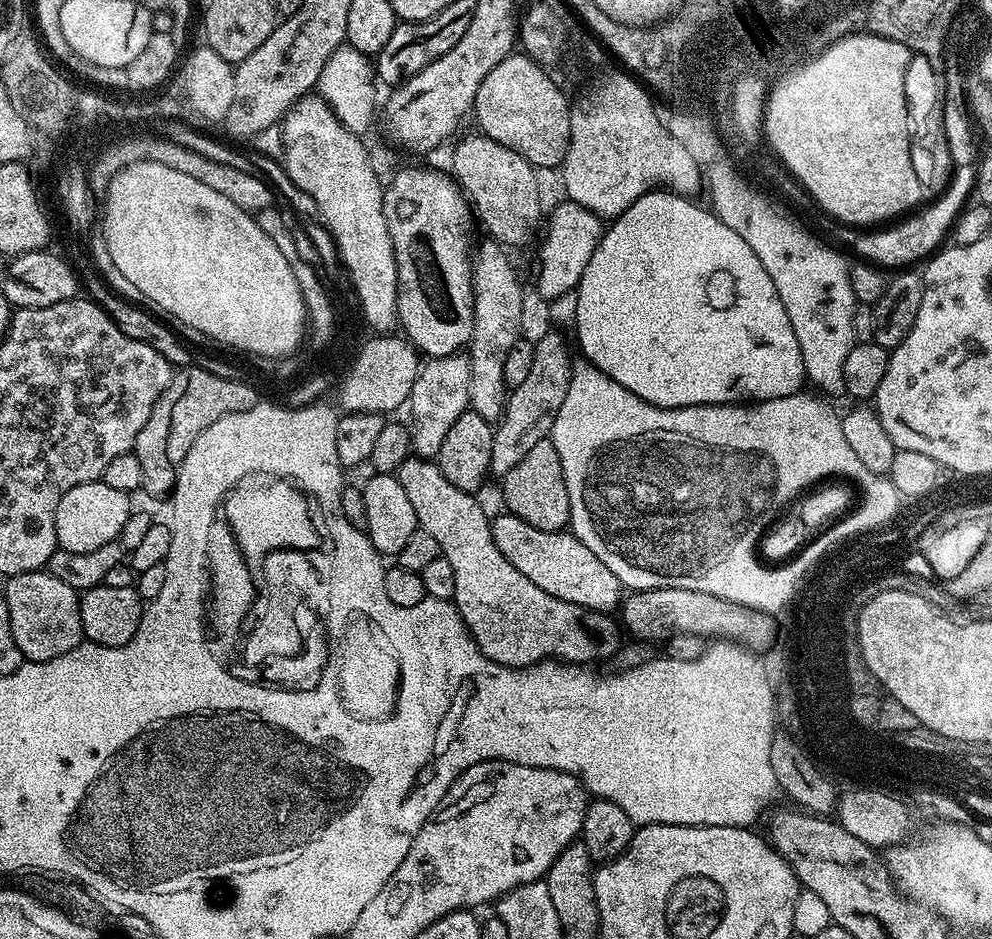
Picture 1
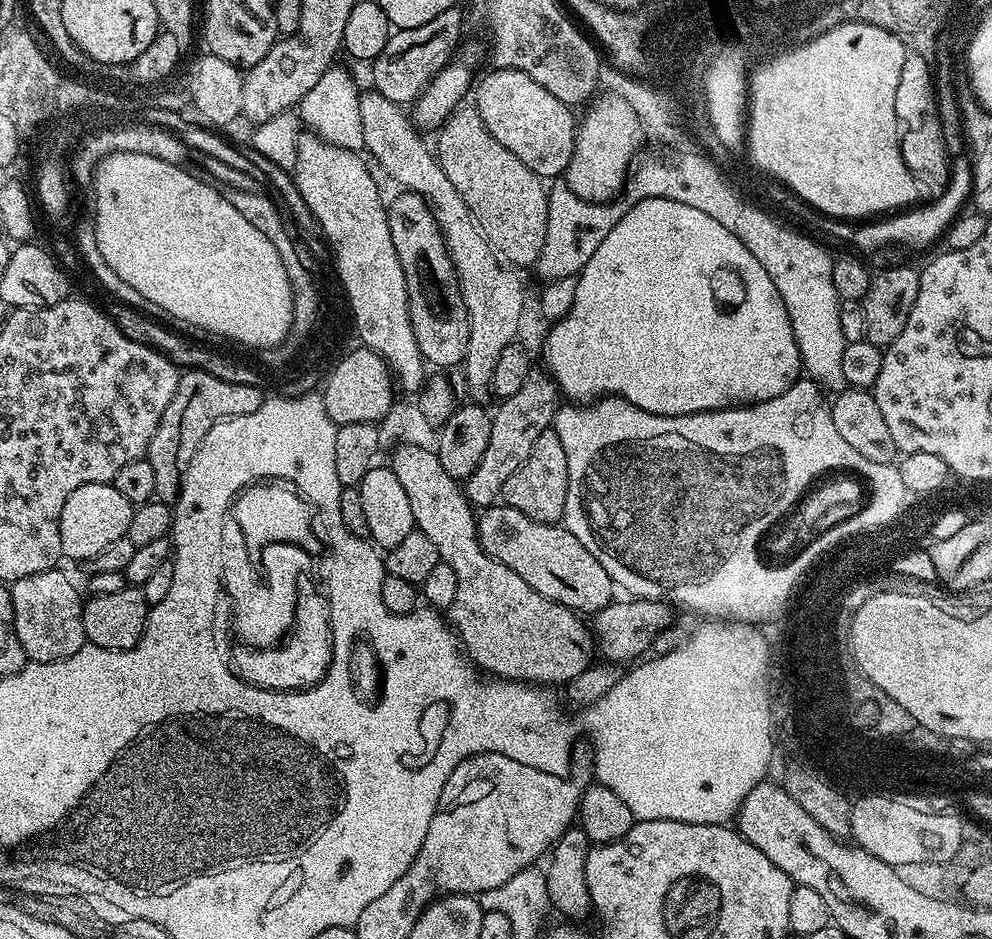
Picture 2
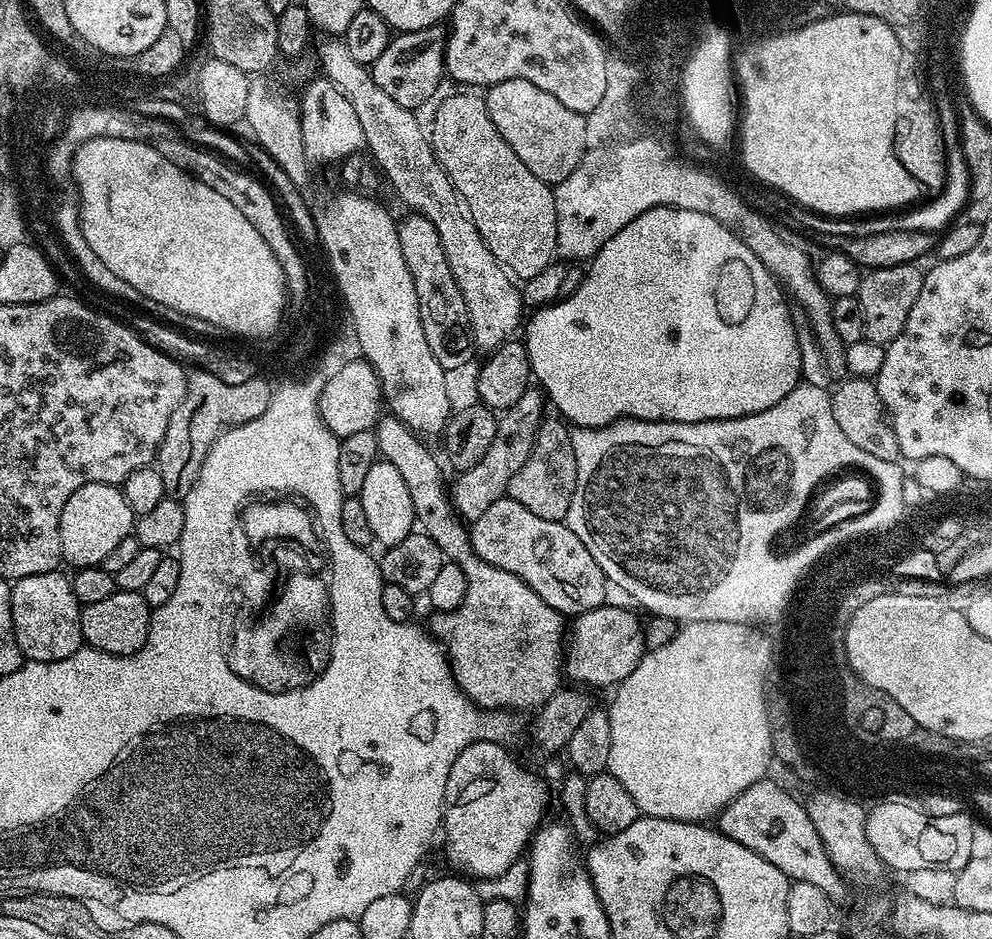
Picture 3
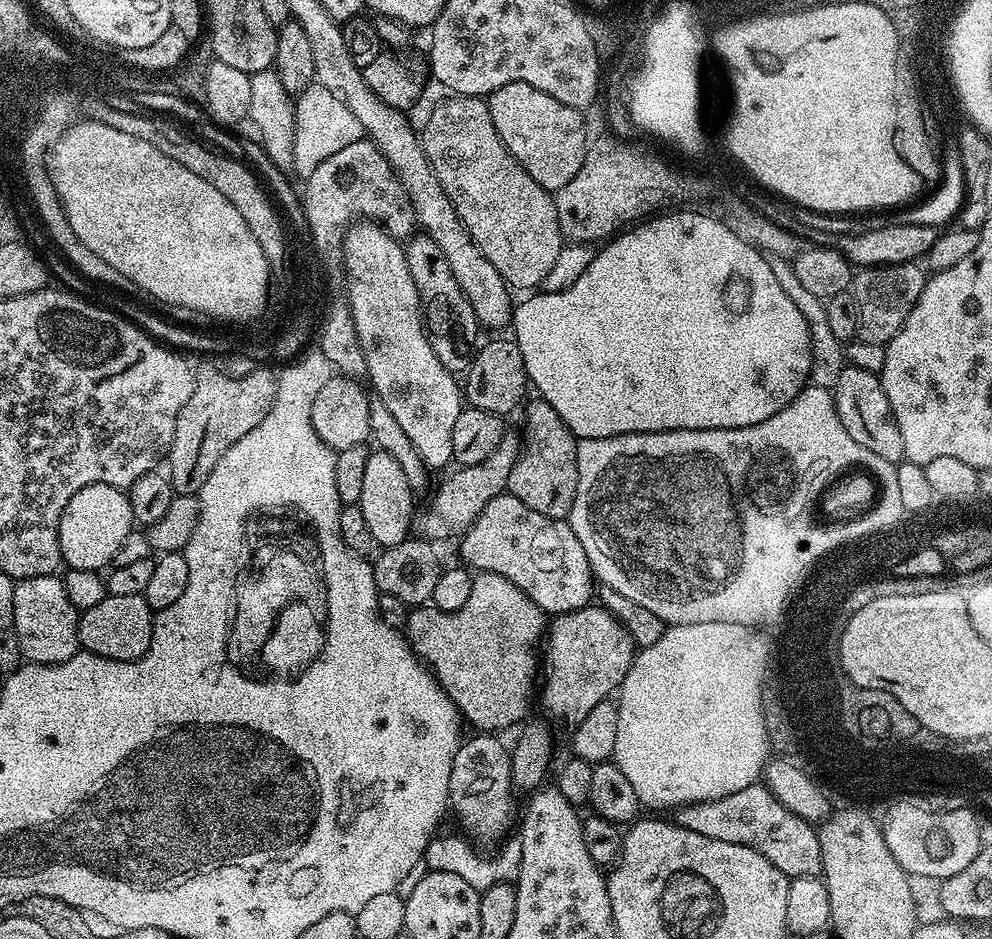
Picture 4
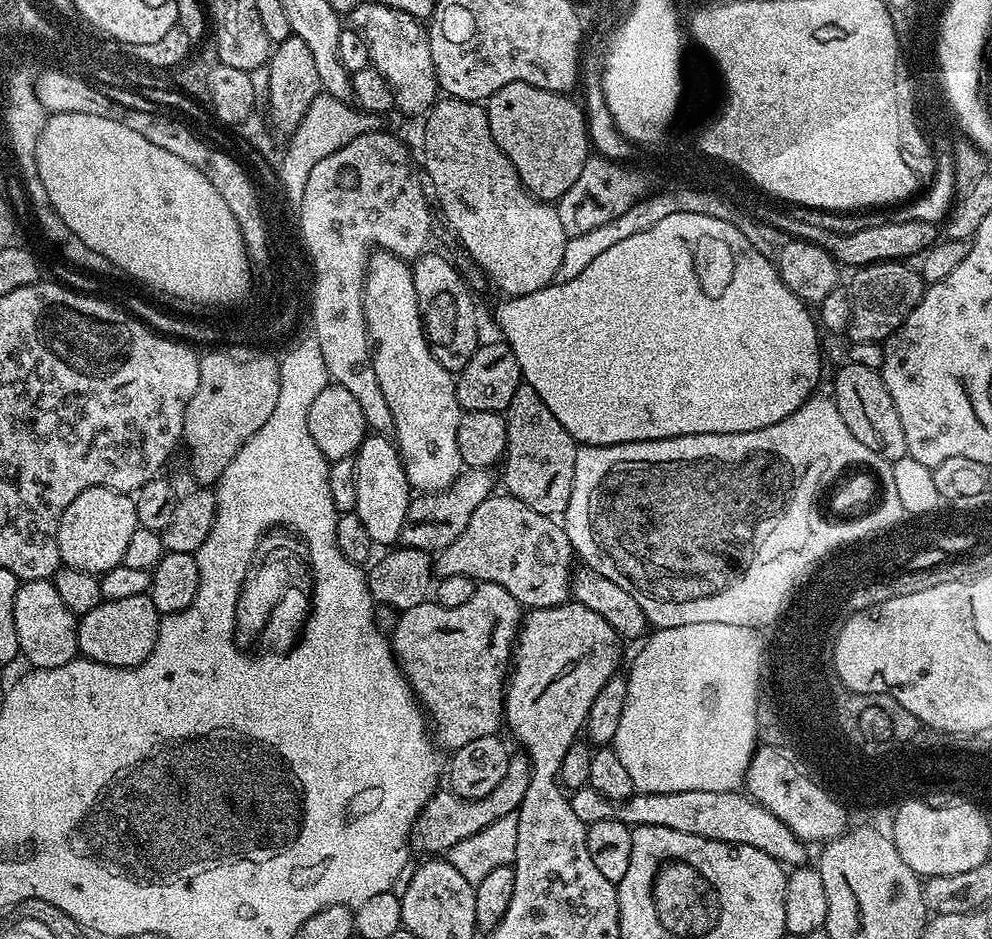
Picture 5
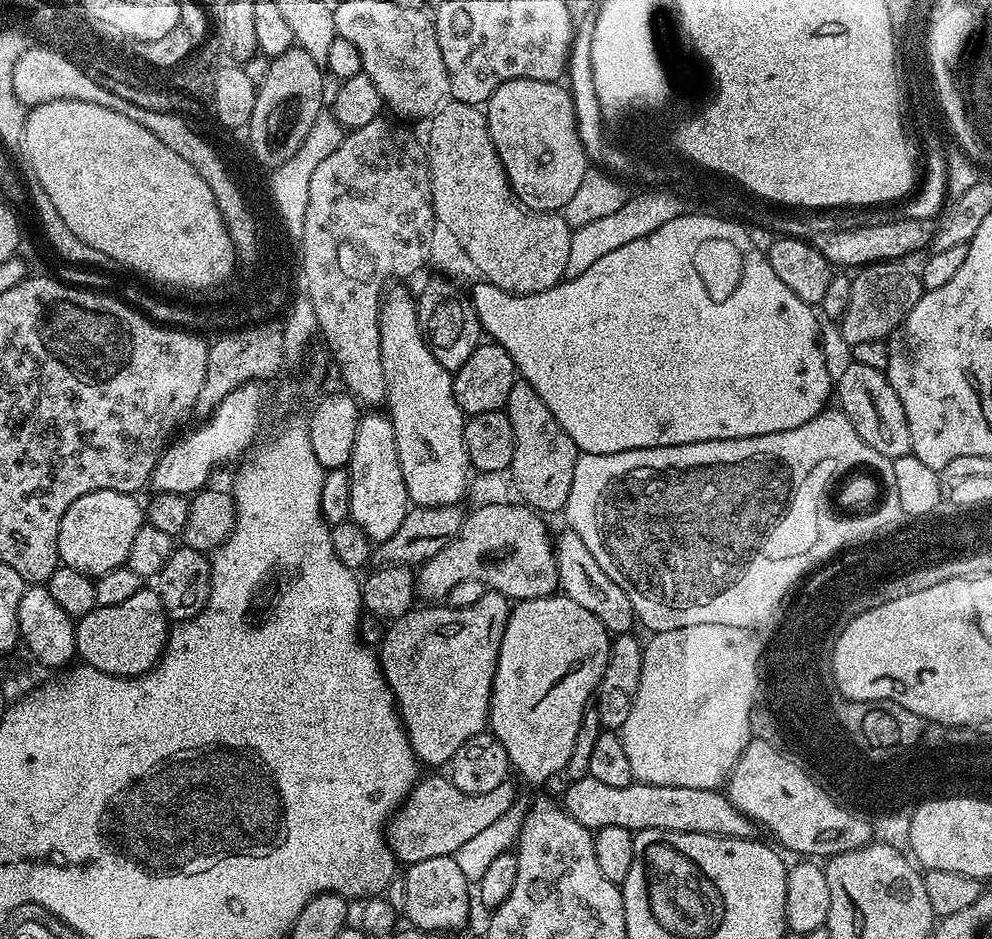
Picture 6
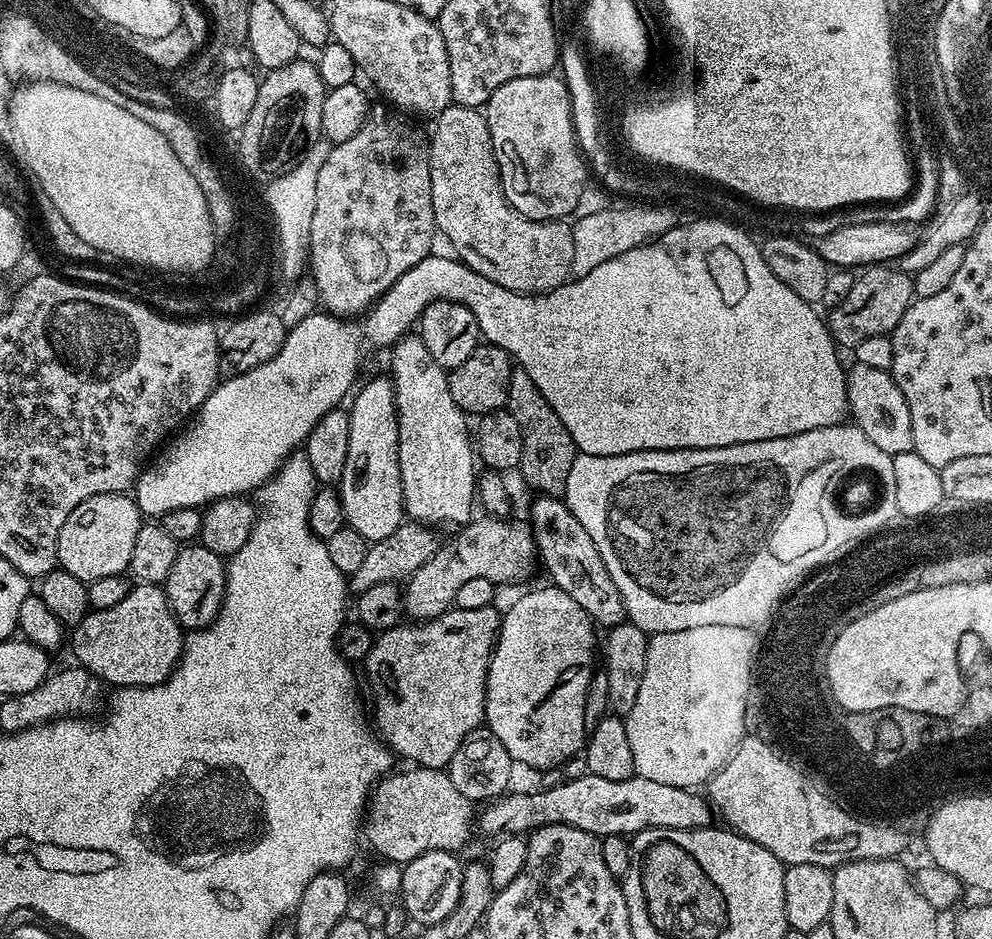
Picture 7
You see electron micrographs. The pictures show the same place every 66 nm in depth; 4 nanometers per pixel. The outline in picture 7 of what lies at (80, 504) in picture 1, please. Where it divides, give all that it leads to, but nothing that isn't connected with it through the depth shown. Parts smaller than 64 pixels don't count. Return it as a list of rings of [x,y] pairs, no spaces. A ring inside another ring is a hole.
[[[115,492],[86,498],[82,506],[74,506],[70,518],[66,518],[62,530],[58,530],[57,565],[64,568],[66,574],[74,574],[74,578],[85,582],[127,573],[134,537],[141,523],[140,507],[131,495]]]

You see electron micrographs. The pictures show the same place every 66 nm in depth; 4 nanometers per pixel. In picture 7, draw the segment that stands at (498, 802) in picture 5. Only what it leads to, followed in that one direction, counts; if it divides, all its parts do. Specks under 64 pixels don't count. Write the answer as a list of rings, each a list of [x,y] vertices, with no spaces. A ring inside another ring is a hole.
[[[408,766],[405,772],[396,770],[377,780],[366,805],[362,836],[378,855],[384,856],[380,858],[399,866],[430,850],[456,854],[471,838],[472,828],[474,832],[478,808],[472,804],[475,804],[473,797],[464,796],[450,782],[447,771]]]

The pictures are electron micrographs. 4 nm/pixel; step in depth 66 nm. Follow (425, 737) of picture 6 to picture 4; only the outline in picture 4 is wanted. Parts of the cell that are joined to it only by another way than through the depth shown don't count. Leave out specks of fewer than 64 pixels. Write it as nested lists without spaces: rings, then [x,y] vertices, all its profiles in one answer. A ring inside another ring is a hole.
[[[476,572],[468,601],[459,610],[436,619],[440,620],[409,619],[406,639],[436,677],[441,690],[454,702],[461,717],[467,723],[469,720],[480,734],[500,734],[511,724],[519,725],[528,712],[528,699],[534,696],[532,679],[538,676],[538,649],[546,635],[545,612],[525,592],[518,590],[514,582],[502,578],[502,574]]]

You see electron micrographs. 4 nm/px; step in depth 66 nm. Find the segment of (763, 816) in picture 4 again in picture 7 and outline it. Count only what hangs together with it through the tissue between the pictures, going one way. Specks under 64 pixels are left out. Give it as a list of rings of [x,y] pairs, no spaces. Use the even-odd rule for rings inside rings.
[[[591,774],[572,776],[565,784],[556,784],[553,788],[544,788],[541,792],[509,791],[503,796],[489,799],[485,808],[478,812],[478,828],[491,838],[500,838],[505,834],[528,834],[542,826],[565,824],[578,830],[586,830],[586,834],[597,838],[606,836],[622,836],[631,838],[637,832],[651,828],[666,830],[690,830],[706,828],[713,823],[714,812],[707,799],[699,791],[678,786],[662,786],[662,782],[653,782],[651,778],[631,776],[622,782],[613,782],[610,778],[598,778]]]

